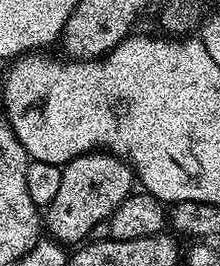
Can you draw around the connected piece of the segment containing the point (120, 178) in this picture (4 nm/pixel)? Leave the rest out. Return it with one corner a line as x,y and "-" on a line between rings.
104,150
75,157
62,167
61,173
63,179
55,199
44,209
43,224
52,239
66,246
80,245
86,238
92,237
96,233
93,231
108,221
111,213
135,188
132,167
122,157

